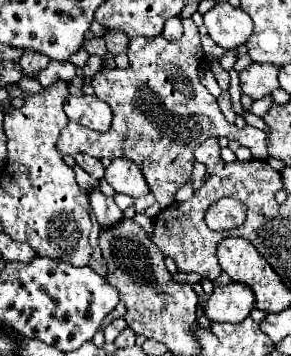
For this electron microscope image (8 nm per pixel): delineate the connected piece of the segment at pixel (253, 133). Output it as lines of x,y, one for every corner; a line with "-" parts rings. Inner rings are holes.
182,19
184,35
178,41
168,41
164,37
140,39
134,37
128,49
130,65
126,69
100,69
92,77
92,87
96,97
106,101
112,107
114,121
110,131
96,133
79,123
69,121
66,129
58,137
58,151
62,155
86,153
96,159
128,159
140,167
146,177
146,183
156,197
160,209
166,209
174,203
178,187
190,179
194,149
204,143
208,137
226,137
240,141
242,147
248,147
254,159
268,159
266,151
266,133
262,129
246,125
238,129
230,125
216,99
200,83
198,67
204,63
204,49
200,43
198,27
192,19

